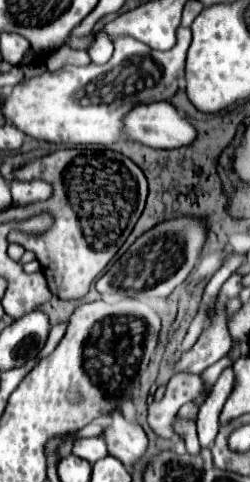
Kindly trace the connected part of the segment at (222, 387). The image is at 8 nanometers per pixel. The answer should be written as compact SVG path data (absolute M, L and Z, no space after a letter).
M226 368L220 378L216 380L208 400L200 406L200 414L198 414L198 438L200 438L200 446L210 448L214 444L214 438L218 434L218 426L220 426L220 412L224 402L228 400L228 394L234 388L234 370Z

